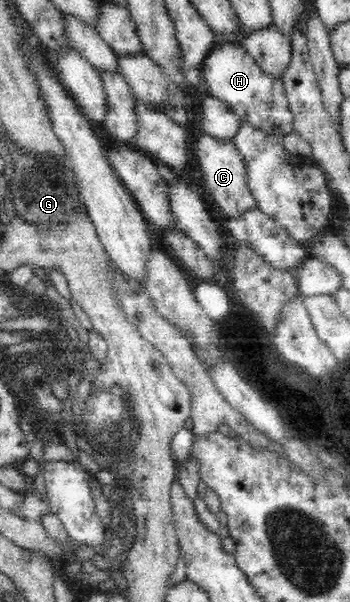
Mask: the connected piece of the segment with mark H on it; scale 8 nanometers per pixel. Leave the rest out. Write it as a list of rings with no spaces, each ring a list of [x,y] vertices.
[[[225,42],[214,46],[203,57],[193,77],[196,80],[203,79],[208,95],[225,103],[227,111],[241,121],[278,137],[292,131],[293,114],[288,106],[283,82],[280,78],[261,72],[261,68],[236,43]]]

